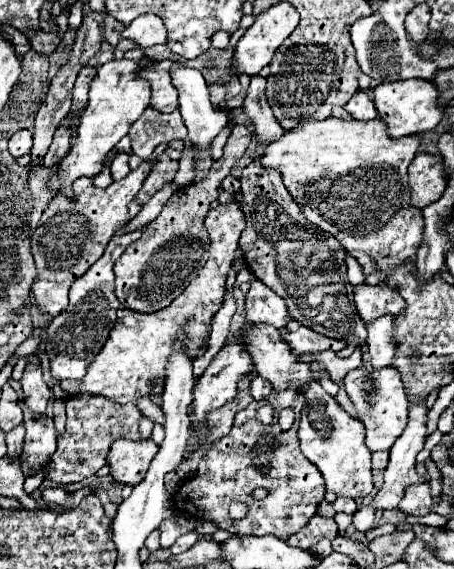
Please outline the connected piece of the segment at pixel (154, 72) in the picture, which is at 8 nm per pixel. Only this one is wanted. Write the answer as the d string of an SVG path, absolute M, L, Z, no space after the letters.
M159 61L153 69L139 69L139 75L151 83L151 109L169 113L177 107L177 89L171 87L169 67L173 61Z

